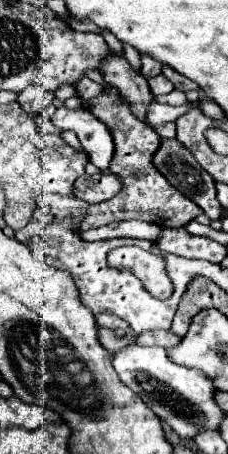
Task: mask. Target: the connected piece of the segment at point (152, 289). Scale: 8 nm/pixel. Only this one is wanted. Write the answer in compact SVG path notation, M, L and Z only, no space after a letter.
M115 247L107 255L107 263L111 269L129 269L135 277L141 279L143 287L155 299L167 299L173 293L173 285L165 277L161 255L153 255L139 247Z

